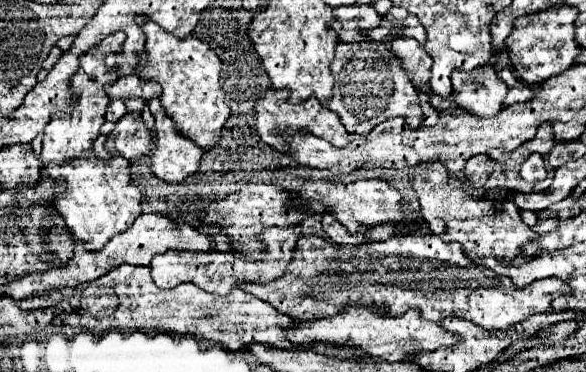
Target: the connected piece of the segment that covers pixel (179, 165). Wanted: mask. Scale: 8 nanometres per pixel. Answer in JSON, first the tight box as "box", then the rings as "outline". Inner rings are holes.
{"box":[149,98,201,184],"outline":[[[159,98],[149,100],[149,108],[155,118],[157,140],[151,150],[151,172],[167,184],[181,184],[199,170],[201,150],[175,130],[173,120],[163,112]]]}

